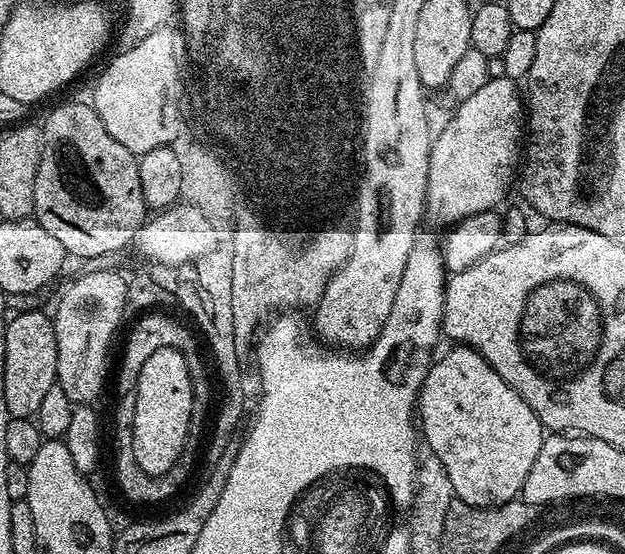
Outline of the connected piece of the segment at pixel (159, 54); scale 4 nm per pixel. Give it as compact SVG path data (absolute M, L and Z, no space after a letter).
M163 27L153 31L143 42L130 48L123 48L106 65L106 70L94 85L94 110L100 115L100 123L108 127L108 135L128 147L135 155L152 151L156 147L173 146L182 129L182 65L178 56L184 53L184 37L177 28Z

